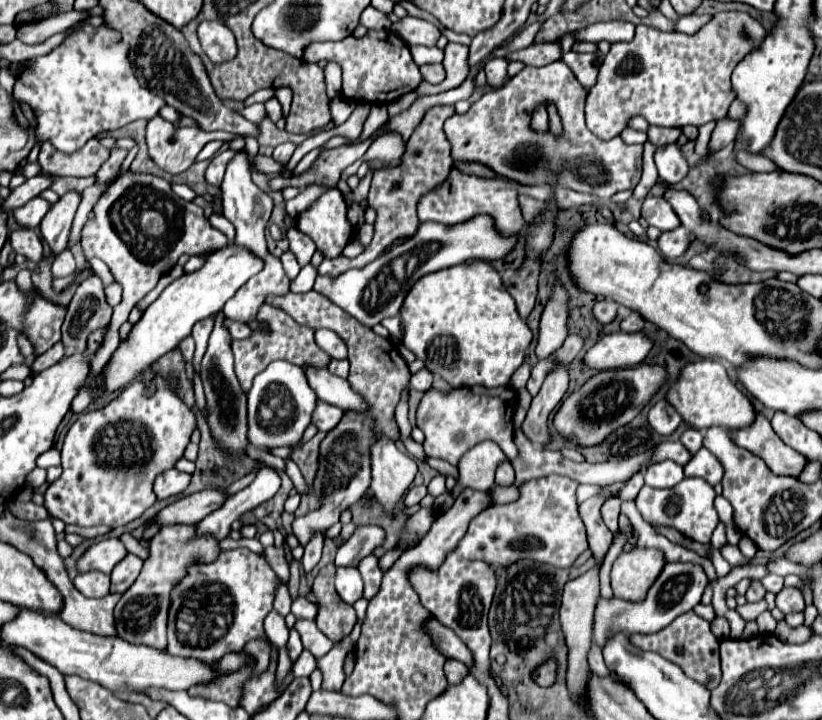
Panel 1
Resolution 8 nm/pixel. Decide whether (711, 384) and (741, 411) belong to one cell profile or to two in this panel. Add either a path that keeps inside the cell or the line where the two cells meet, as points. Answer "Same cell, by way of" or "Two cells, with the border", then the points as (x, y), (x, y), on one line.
Same cell, by way of (726, 400)

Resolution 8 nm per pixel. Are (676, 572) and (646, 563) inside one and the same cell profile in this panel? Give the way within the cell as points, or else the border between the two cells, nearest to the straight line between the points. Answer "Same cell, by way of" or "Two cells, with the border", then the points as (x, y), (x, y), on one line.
Two cells, with the border (615, 598), (631, 603), (644, 601), (649, 589), (653, 586), (653, 583), (656, 583), (657, 577), (668, 562)

